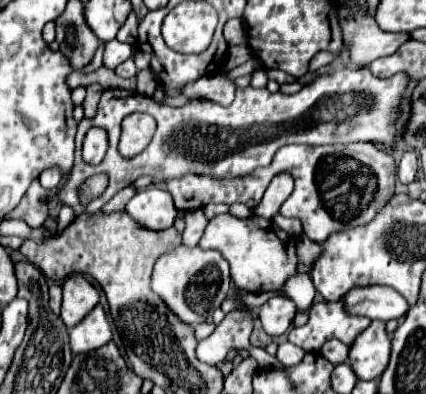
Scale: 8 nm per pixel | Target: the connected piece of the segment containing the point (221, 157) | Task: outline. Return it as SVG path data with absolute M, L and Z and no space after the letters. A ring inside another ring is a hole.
M341 69L339 73L325 73L325 75L317 75L309 85L305 85L299 93L295 95L283 95L279 93L269 93L267 89L253 89L248 86L245 89L238 88L235 93L235 101L229 107L221 107L217 103L209 103L209 101L189 101L187 105L180 107L172 107L155 101L152 97L147 97L125 89L107 89L101 95L101 101L97 105L97 115L93 119L83 117L79 121L77 127L77 137L75 137L75 165L69 173L69 179L65 181L65 185L57 191L57 199L61 201L61 205L69 205L75 211L75 217L83 215L83 213L97 213L107 201L111 201L121 189L129 187L137 177L141 175L149 175L155 179L155 183L167 183L167 179L181 179L189 173L195 175L205 175L205 177L213 177L213 179L225 179L225 177L245 177L251 175L257 167L267 167L275 155L277 149L281 149L287 143L307 143L307 145L329 145L329 143L351 143L351 141L381 141L381 143L391 143L395 139L395 135L399 135L391 123L397 115L397 103L407 87L407 75L395 75L389 79L379 79L373 77L369 69ZM129 113L149 113L155 117L157 121L157 131L151 139L151 143L145 147L143 153L139 153L133 159L125 159L119 155L117 151L117 141L119 141L119 123L123 121L123 117L127 117ZM91 127L103 127L109 133L109 149L105 159L97 165L91 167L83 161L81 157L81 135ZM97 171L107 171L109 173L109 187L105 189L105 193L95 199L89 205L81 205L77 201L77 197L71 197L71 193L77 191L79 183L85 181L87 177L91 177Z

